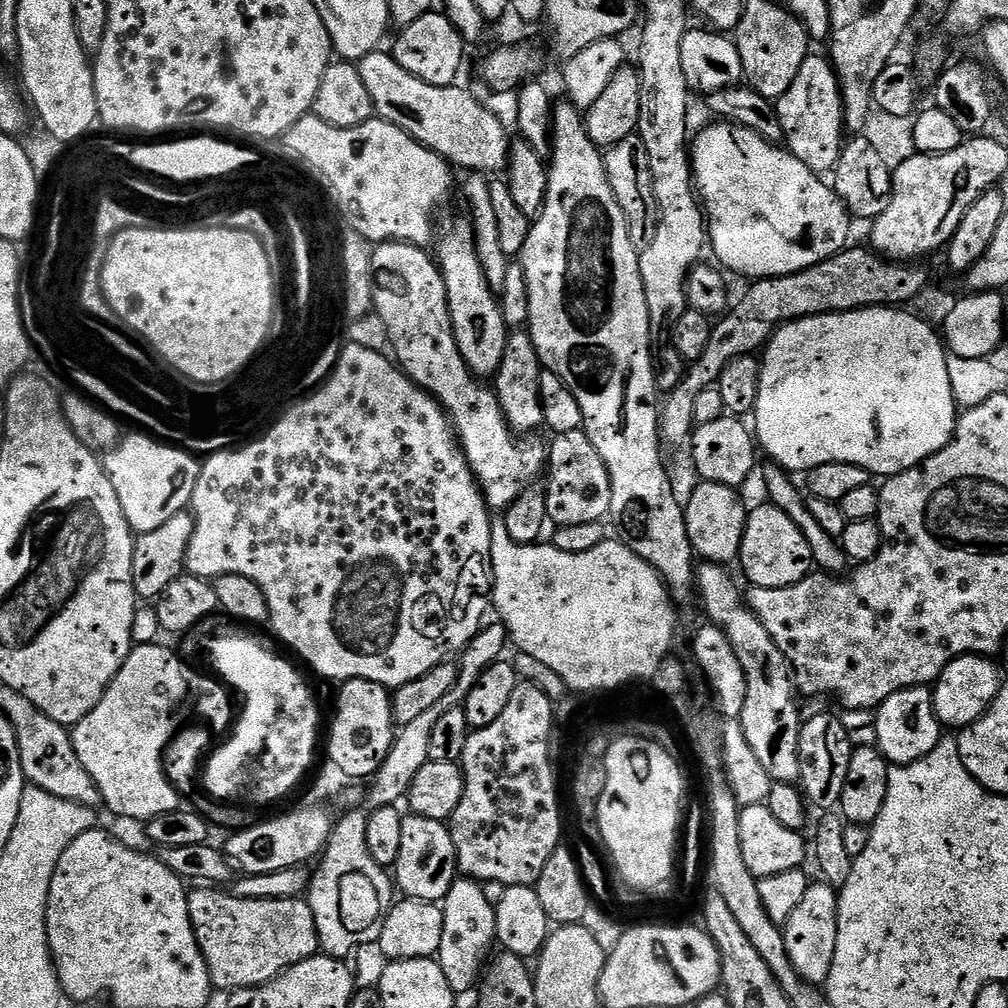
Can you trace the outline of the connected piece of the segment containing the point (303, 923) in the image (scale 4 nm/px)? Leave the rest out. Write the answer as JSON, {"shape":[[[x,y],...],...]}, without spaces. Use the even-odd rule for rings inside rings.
{"shape":[[[196,886],[188,893],[190,922],[208,963],[213,989],[235,990],[265,984],[321,951],[314,912],[307,899],[255,900],[224,891],[228,890]]]}

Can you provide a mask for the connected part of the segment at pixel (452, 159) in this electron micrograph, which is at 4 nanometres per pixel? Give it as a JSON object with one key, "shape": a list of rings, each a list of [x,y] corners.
{"shape":[[[384,50],[366,54],[358,61],[358,67],[379,119],[406,130],[419,144],[437,152],[457,169],[485,174],[507,169],[510,135],[503,122],[474,93],[461,86],[430,86],[430,82],[414,78],[410,70],[402,70],[395,55],[387,56]]]}

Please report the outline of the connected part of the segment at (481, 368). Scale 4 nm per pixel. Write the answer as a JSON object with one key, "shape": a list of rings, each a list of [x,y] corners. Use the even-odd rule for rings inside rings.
{"shape":[[[471,219],[456,220],[445,230],[440,240],[438,267],[444,275],[452,332],[456,335],[456,345],[462,358],[475,375],[481,378],[495,377],[504,357],[510,329],[504,323],[501,301],[487,281],[476,253],[475,230]]]}

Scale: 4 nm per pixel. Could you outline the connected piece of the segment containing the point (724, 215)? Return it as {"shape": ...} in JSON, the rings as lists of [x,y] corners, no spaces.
{"shape":[[[727,122],[714,123],[718,124],[702,129],[697,136],[695,133],[690,155],[692,178],[706,217],[707,243],[710,252],[720,259],[721,269],[753,281],[766,280],[769,276],[801,272],[849,247],[848,235],[854,220],[831,183],[823,184],[820,181],[823,179],[787,147],[767,141],[748,128],[733,127]]]}

